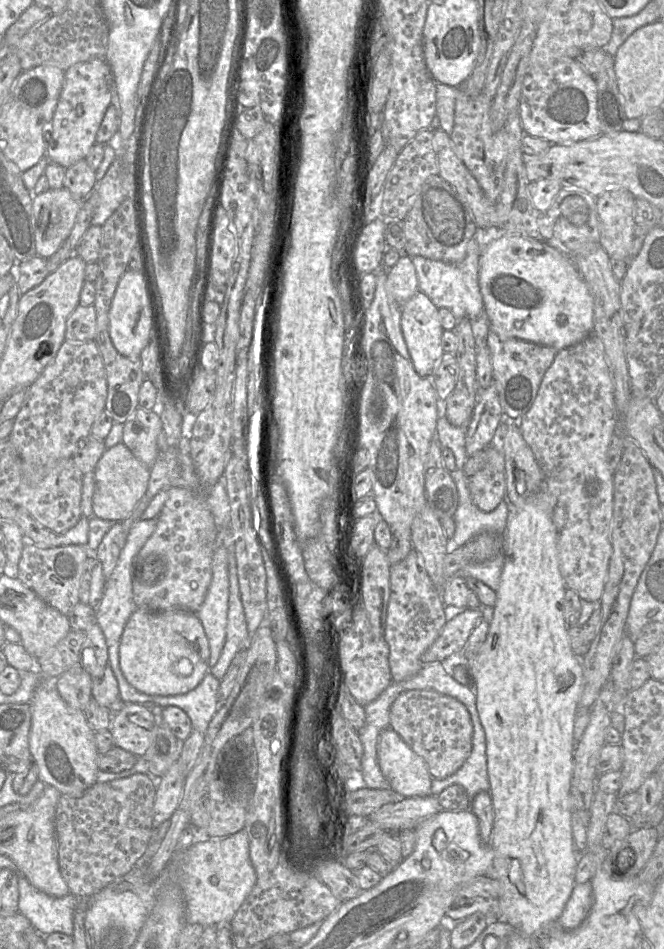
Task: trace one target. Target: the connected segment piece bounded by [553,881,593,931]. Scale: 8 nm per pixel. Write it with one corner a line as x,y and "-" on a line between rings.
590,881
576,883
563,909
561,916
553,921
566,930
574,930
586,919
593,904
593,892

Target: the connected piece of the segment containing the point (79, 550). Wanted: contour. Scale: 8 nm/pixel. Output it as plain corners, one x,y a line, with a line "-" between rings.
26,542
20,561
17,565
17,568
15,570
15,576
28,588
33,590
45,603
48,605
54,607
58,611
60,611
64,615
68,615
69,612
74,608
74,606
80,601
79,600
79,588
81,585
81,576
83,574
84,568
85,568
85,562
90,554
92,554
94,551
90,551
86,545
78,545
78,544
70,544
70,545
60,545
56,547
42,547
39,545
36,545
32,542

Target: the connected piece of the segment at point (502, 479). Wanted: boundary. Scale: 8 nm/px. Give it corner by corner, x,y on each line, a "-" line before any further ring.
489,452
489,462
469,477
469,491
474,504
491,512
506,498
506,465
503,452

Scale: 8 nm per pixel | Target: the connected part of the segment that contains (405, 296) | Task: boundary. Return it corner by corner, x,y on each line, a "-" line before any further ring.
402,254
395,266
387,270
386,290
399,305
403,305
419,291
412,257

